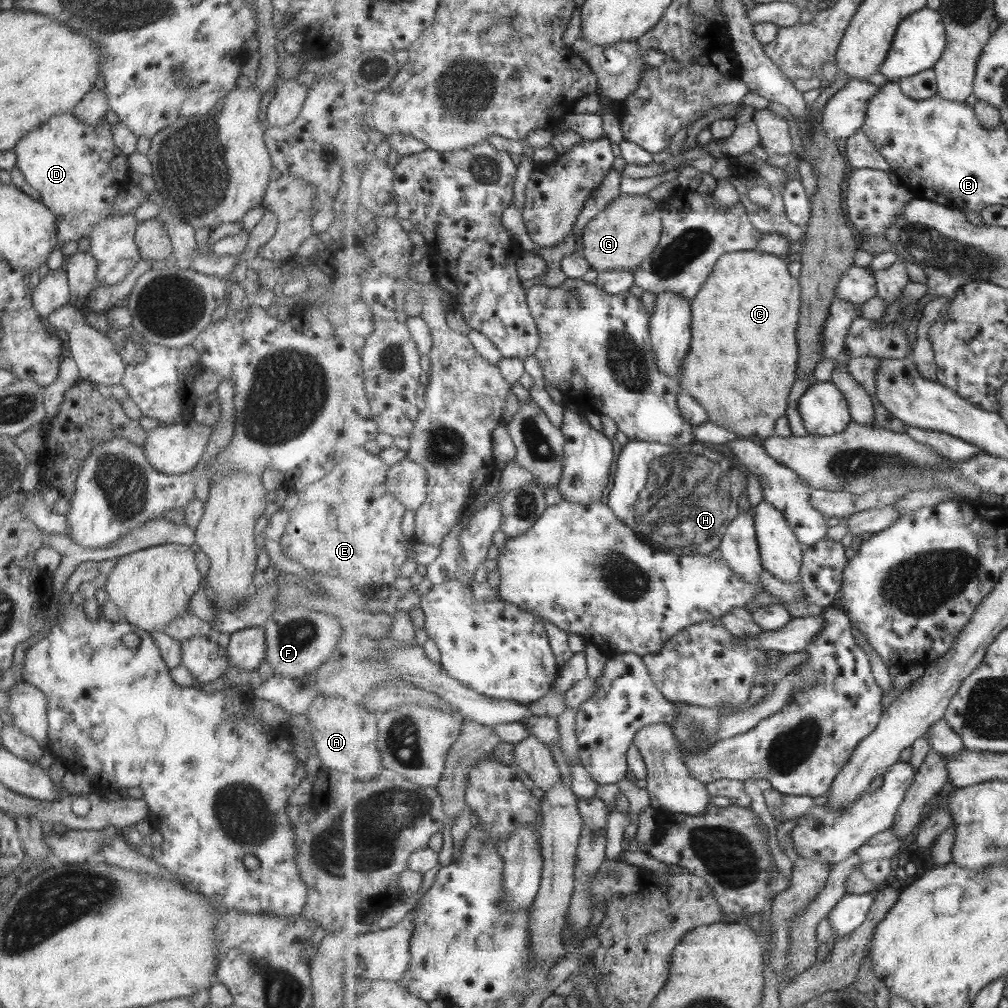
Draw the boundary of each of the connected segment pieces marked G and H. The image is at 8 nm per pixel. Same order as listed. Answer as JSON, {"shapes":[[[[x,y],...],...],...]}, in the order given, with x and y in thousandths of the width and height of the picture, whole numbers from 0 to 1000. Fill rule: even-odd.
{"shapes":[[[[616,192],[578,229],[575,246],[592,271],[629,269],[655,244],[659,232],[656,201],[642,193]]],[[[626,436],[616,447],[609,467],[609,479],[601,498],[642,540],[656,548],[702,551],[715,545],[723,522],[734,512],[733,494],[743,484],[742,469],[735,468],[725,454],[716,452],[693,438],[681,441],[656,440]]]]}

